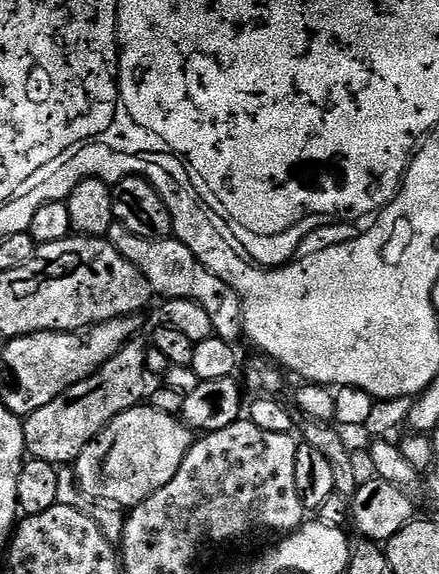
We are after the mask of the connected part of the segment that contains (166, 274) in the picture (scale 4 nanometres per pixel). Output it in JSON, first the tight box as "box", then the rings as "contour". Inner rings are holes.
{"box":[108,223,243,343],"contour":[[[115,223],[110,228],[108,239],[112,247],[116,247],[116,251],[120,251],[120,255],[124,255],[124,259],[128,259],[128,263],[132,263],[132,267],[136,267],[144,279],[148,279],[159,298],[192,299],[200,303],[204,311],[208,311],[215,337],[231,343],[243,340],[242,297],[231,285],[224,283],[220,275],[212,275],[212,271],[208,271],[208,267],[204,267],[204,263],[200,263],[200,259],[196,259],[196,255],[192,255],[192,251],[188,251],[188,247],[184,247],[177,237],[144,239],[144,235],[135,235],[128,231],[128,227]]]}

